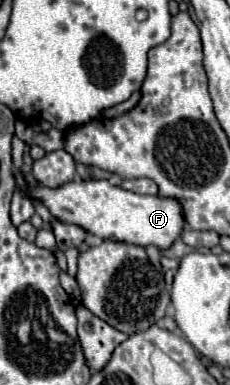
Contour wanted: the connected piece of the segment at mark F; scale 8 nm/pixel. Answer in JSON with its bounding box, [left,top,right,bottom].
[29,180,185,250]

